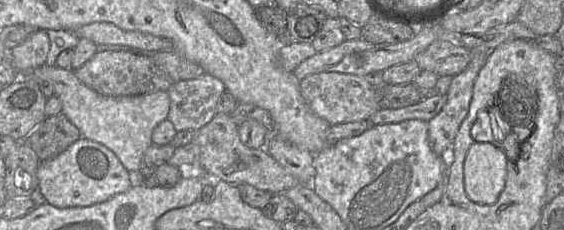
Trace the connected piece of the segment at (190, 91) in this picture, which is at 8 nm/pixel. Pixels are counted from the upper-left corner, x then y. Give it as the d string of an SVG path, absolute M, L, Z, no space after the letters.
M208 74L176 82L168 90L170 109L167 119L177 132L198 131L213 119L218 99L225 91L224 84Z

